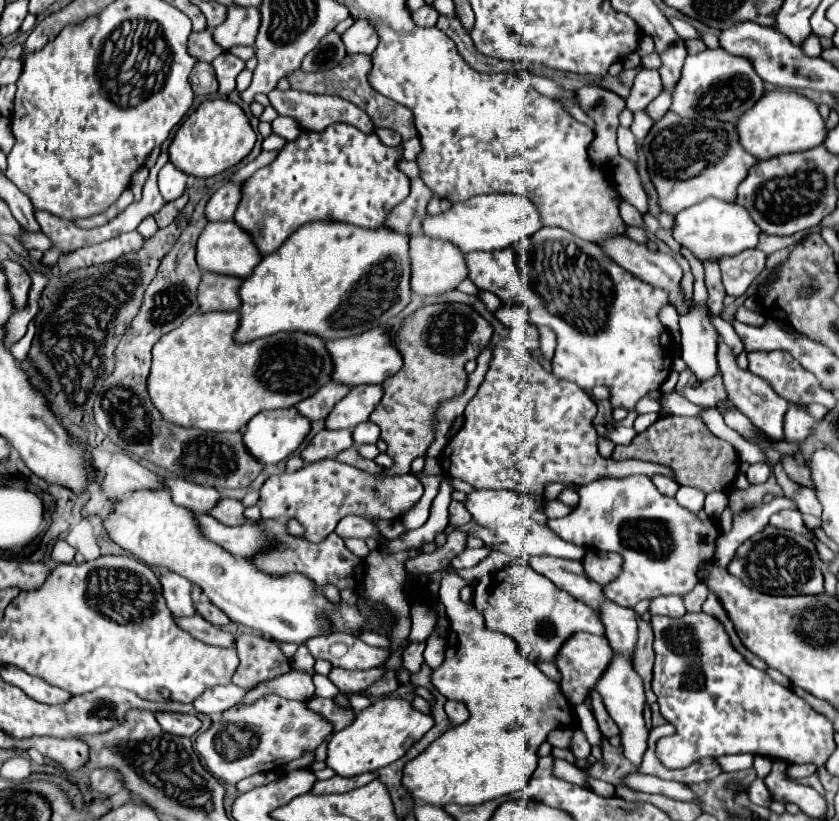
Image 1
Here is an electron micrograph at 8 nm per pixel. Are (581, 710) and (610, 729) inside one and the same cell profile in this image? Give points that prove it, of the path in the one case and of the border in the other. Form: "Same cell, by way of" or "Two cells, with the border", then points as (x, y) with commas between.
Two cells, with the border (592, 710), (592, 713), (596, 718), (599, 730), (602, 732), (602, 737)

